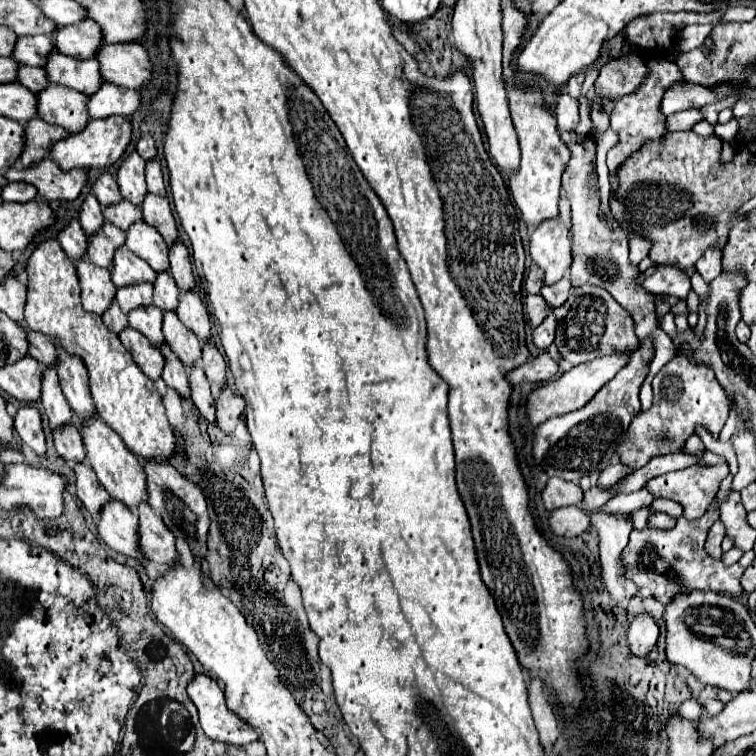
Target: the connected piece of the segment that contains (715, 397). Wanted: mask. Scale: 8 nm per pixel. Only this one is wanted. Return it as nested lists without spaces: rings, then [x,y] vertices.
[[[674,357],[666,363],[660,373],[654,377],[654,403],[648,411],[640,411],[630,429],[630,439],[618,447],[618,457],[624,465],[632,469],[644,467],[652,457],[676,453],[684,441],[694,433],[696,425],[708,427],[708,431],[718,437],[726,417],[728,417],[728,403],[726,393],[718,385],[714,371],[706,369],[706,365],[694,365],[694,361],[686,361],[686,357]]]

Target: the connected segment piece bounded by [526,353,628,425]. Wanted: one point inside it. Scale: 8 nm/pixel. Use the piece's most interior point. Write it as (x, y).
(574, 389)

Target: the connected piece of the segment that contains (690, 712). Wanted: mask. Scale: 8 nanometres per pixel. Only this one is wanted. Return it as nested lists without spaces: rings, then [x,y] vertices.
[[[694,699],[684,701],[684,703],[680,705],[680,709],[678,709],[678,715],[680,715],[680,717],[686,717],[686,719],[690,719],[690,721],[696,721],[696,719],[700,717],[700,713],[702,713],[700,703],[694,701]]]

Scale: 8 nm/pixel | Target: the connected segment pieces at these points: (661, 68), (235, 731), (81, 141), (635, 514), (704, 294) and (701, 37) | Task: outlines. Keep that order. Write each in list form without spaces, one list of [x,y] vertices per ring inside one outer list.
[[[650,59],[650,61],[646,61],[646,67],[648,67],[648,75],[644,77],[642,85],[634,93],[630,93],[630,97],[618,99],[618,103],[612,111],[610,123],[618,135],[618,143],[608,151],[606,163],[608,163],[610,171],[614,171],[630,153],[638,151],[646,139],[660,139],[666,135],[666,117],[658,111],[658,105],[660,105],[664,89],[668,85],[672,85],[674,81],[682,81],[682,75],[680,75],[678,67],[666,59]]]
[[[194,675],[188,685],[188,695],[198,707],[200,725],[210,739],[238,747],[244,747],[258,739],[258,733],[242,717],[226,707],[224,693],[212,677]]]
[[[106,117],[106,119],[90,119],[84,131],[72,133],[66,139],[60,139],[50,149],[50,159],[60,165],[62,171],[70,171],[74,167],[110,167],[116,163],[130,143],[130,121],[124,117]]]
[[[640,507],[640,509],[632,511],[632,523],[634,523],[634,527],[636,527],[636,529],[644,529],[644,527],[648,525],[650,513],[652,513],[650,507]]]
[[[697,271],[690,278],[690,282],[691,282],[692,288],[697,293],[697,295],[699,297],[702,297],[702,304],[703,304],[703,307],[706,309],[707,298],[709,294],[708,284],[702,279],[701,275]]]
[[[689,25],[686,26],[678,35],[678,47],[680,51],[690,51],[696,47],[700,47],[710,31],[716,25]]]

